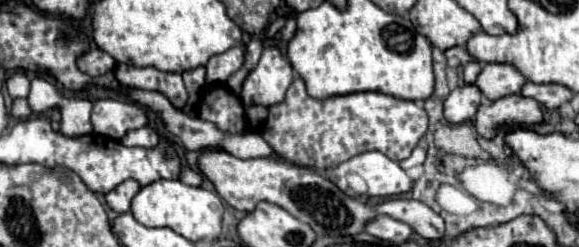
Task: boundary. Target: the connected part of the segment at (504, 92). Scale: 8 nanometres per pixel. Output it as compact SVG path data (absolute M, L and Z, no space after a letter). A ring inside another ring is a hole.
M486 63L474 85L492 101L520 93L526 79L508 63Z

